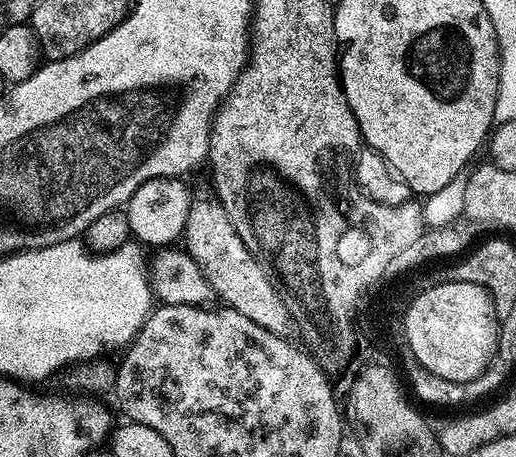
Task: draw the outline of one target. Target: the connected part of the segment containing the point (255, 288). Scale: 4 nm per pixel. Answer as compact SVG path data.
M207 190L207 192L201 193L199 197L196 195L192 199L182 239L187 240L185 251L191 255L193 262L197 262L201 274L205 274L212 293L216 297L220 296L223 299L220 301L226 307L245 314L245 318L253 318L253 322L257 322L259 326L265 326L265 330L269 330L273 334L287 336L290 333L289 330L293 328L293 321L276 285L267 275L267 271L253 258L253 254L249 254L245 242L241 242L241 238L237 234L237 230L233 230L233 222L229 222L229 214L225 214L225 206L219 201L219 197L215 195L214 191Z

